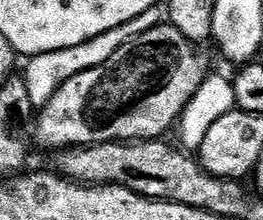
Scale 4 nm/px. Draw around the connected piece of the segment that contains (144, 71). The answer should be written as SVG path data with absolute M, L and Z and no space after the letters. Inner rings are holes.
M156 25L138 37L132 37L111 59L93 69L66 79L56 86L53 96L44 102L41 118L35 121L35 141L45 149L60 151L77 145L98 145L108 141L151 141L166 136L169 128L178 124L179 118L189 107L189 101L199 91L206 77L210 76L209 61L198 46L174 25Z

